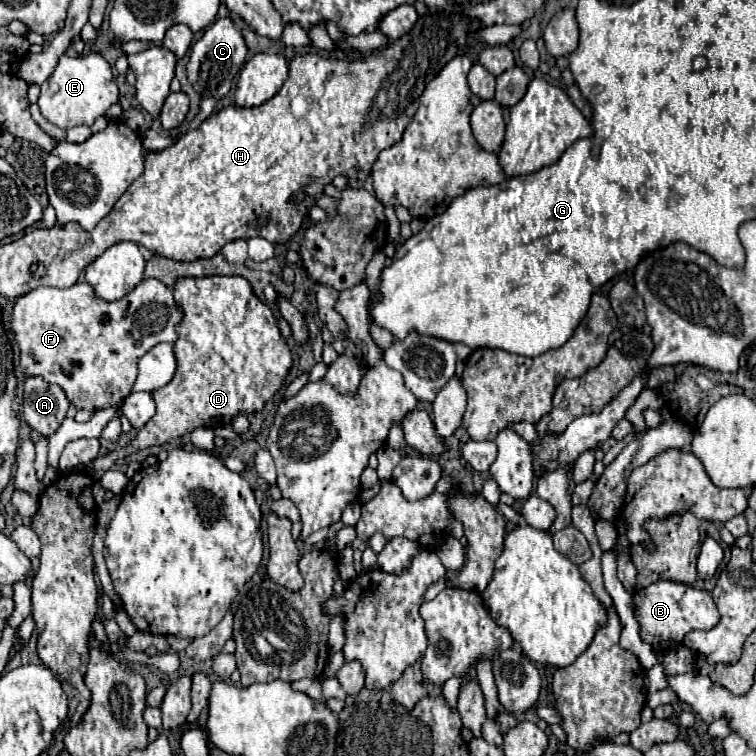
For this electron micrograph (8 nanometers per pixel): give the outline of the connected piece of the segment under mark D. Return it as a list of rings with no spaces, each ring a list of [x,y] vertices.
[[[212,275],[202,279],[178,279],[174,285],[174,301],[184,311],[184,319],[178,325],[178,341],[174,343],[174,355],[178,361],[176,375],[166,387],[152,393],[156,403],[156,415],[136,433],[136,437],[128,445],[116,447],[104,457],[98,457],[90,463],[88,471],[94,479],[100,479],[116,465],[118,459],[130,457],[136,451],[168,443],[198,427],[230,425],[238,413],[262,411],[266,401],[276,395],[276,391],[288,377],[288,371],[292,367],[292,353],[284,337],[280,335],[274,313],[262,301],[258,301],[258,297],[252,293],[250,283],[244,277]]]

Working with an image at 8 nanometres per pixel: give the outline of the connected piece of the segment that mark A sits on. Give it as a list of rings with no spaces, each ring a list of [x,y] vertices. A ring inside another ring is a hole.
[[[28,377],[24,383],[22,405],[22,415],[26,423],[40,435],[52,435],[64,421],[70,401],[64,395],[62,387],[44,383],[44,379],[40,377]]]

